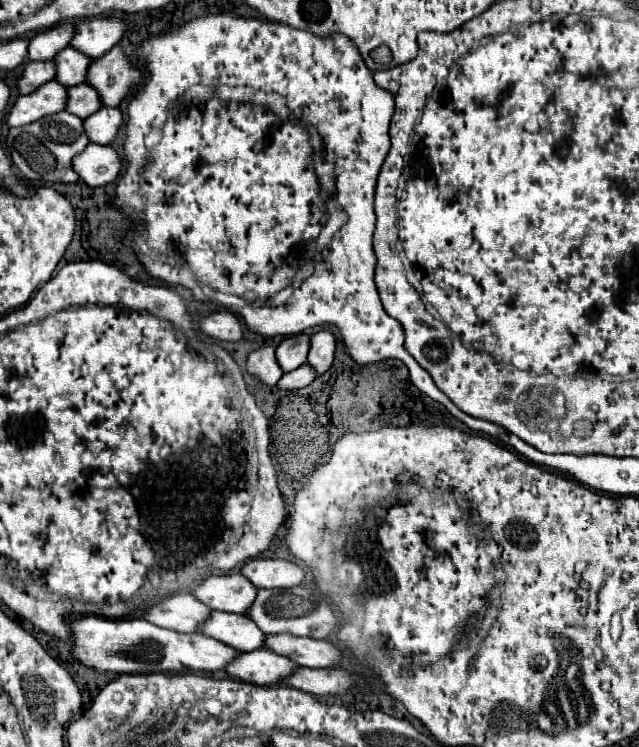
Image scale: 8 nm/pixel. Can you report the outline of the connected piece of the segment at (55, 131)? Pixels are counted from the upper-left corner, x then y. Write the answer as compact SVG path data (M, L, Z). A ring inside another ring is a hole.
M60 111L48 117L42 117L30 125L8 129L6 135L6 153L10 155L12 163L20 171L20 175L32 183L32 185L44 185L44 183L74 183L78 181L78 175L72 171L72 159L84 151L88 145L88 137L82 127L82 119Z

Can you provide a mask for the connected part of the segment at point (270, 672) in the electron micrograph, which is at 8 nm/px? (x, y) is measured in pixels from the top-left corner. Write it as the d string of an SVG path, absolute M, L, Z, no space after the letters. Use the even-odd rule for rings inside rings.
M256 649L234 657L234 661L230 661L230 667L226 667L226 673L254 685L276 685L296 667L298 665L294 665L294 661L282 655L276 655L268 649Z

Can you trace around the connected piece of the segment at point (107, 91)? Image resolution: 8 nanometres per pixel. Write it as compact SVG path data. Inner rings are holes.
M122 47L94 59L86 71L86 85L94 87L104 107L118 107L132 85L138 85L138 71L130 65Z

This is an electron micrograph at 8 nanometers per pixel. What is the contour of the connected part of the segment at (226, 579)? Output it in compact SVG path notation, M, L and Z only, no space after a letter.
M240 573L210 575L192 591L192 595L210 609L226 613L246 613L256 593L258 589Z

